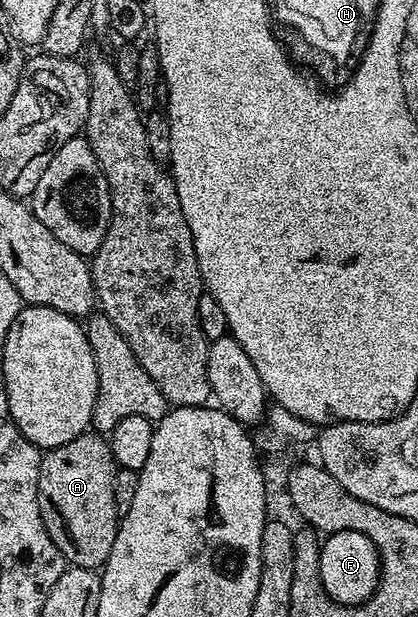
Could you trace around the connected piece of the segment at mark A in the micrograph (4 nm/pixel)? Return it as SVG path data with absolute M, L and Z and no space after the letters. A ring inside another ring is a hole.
M88 431L61 447L46 450L42 458L39 506L45 531L49 531L68 566L98 570L106 565L109 551L113 551L113 539L117 539L121 520L113 499L117 466L108 438Z

